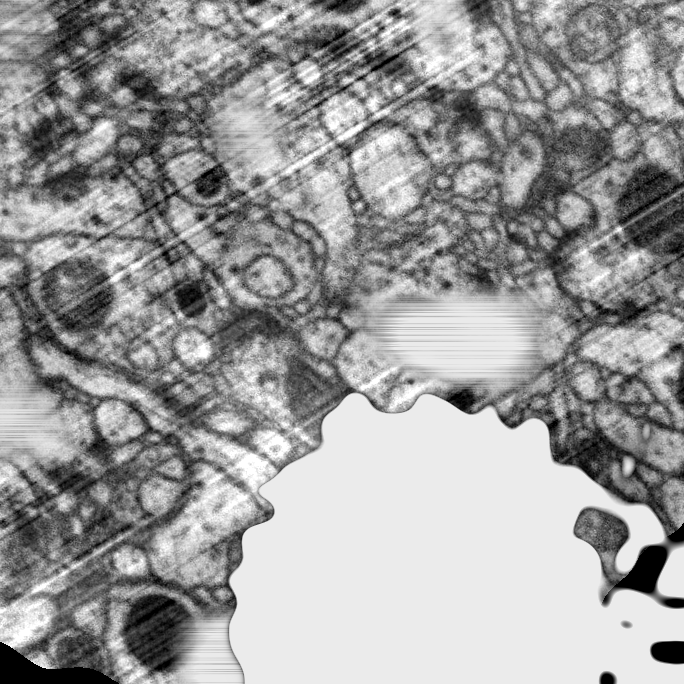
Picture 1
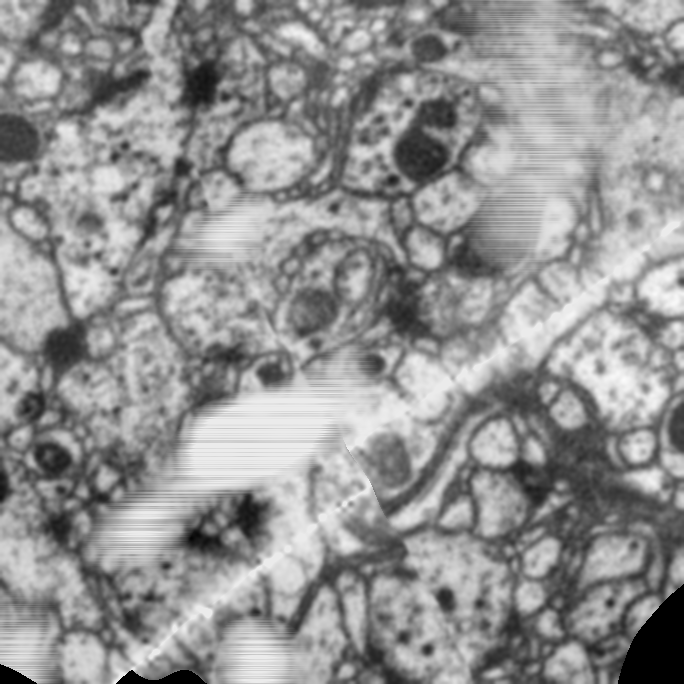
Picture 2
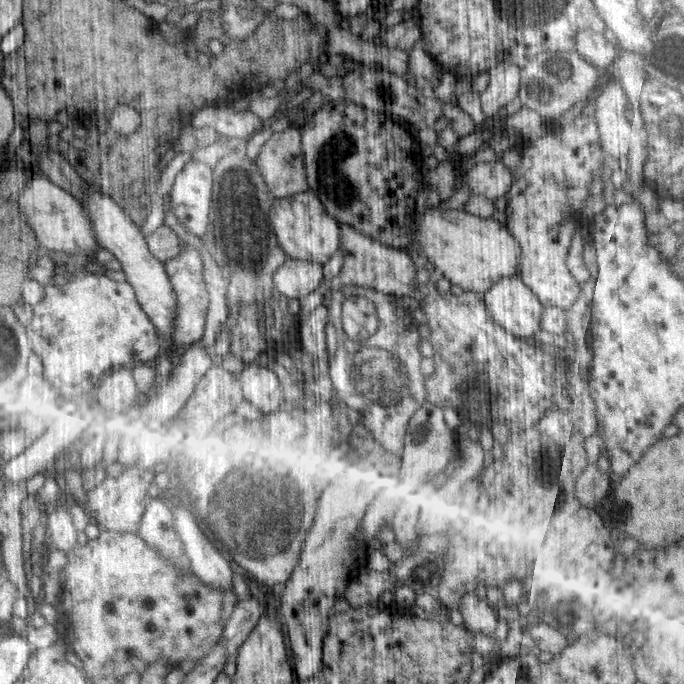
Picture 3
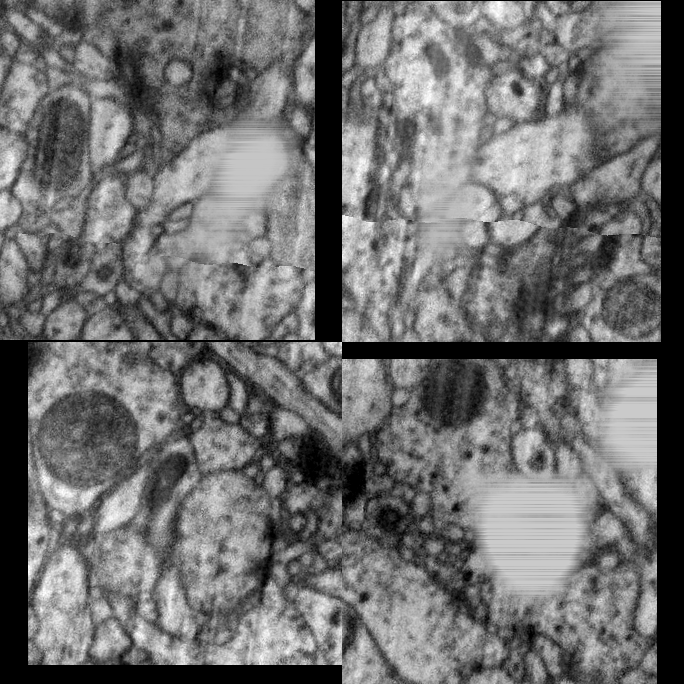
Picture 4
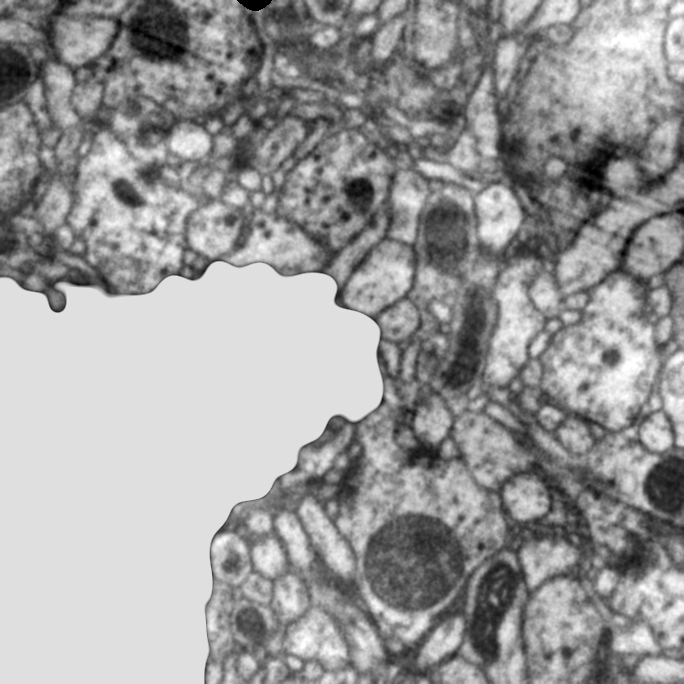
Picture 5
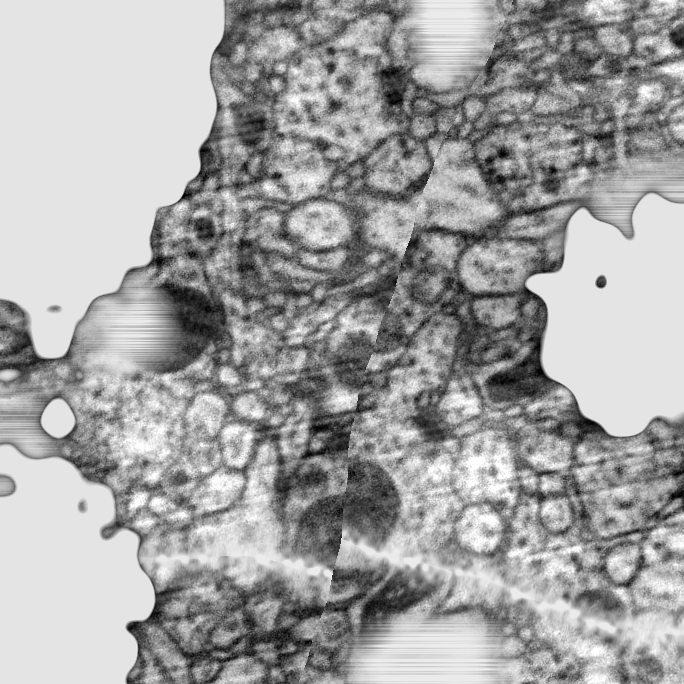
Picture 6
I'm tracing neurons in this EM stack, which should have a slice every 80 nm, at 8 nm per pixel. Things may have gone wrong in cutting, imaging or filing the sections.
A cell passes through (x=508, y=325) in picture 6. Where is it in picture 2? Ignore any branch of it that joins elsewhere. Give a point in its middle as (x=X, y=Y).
(x=427, y=250)

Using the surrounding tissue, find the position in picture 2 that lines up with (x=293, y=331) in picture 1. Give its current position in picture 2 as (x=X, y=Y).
(x=407, y=271)

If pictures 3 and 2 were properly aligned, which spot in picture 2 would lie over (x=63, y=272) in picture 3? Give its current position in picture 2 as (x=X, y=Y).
(x=666, y=327)

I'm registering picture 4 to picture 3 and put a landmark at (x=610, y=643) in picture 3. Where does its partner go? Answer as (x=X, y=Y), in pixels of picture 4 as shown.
(x=346, y=541)

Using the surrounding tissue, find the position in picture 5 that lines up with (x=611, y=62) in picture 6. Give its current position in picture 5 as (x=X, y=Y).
(x=330, y=54)

